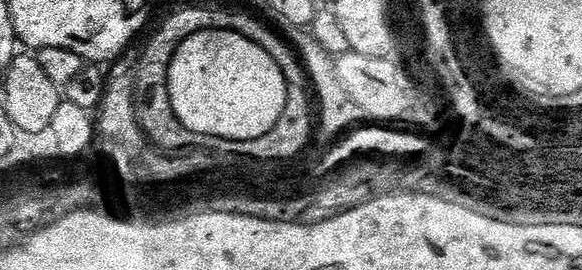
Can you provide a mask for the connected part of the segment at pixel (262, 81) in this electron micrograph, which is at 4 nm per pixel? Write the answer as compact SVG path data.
M200 32L188 36L179 46L169 71L169 97L179 122L187 130L201 136L214 136L228 140L254 140L271 130L283 114L289 88L279 66L255 42L234 32Z

